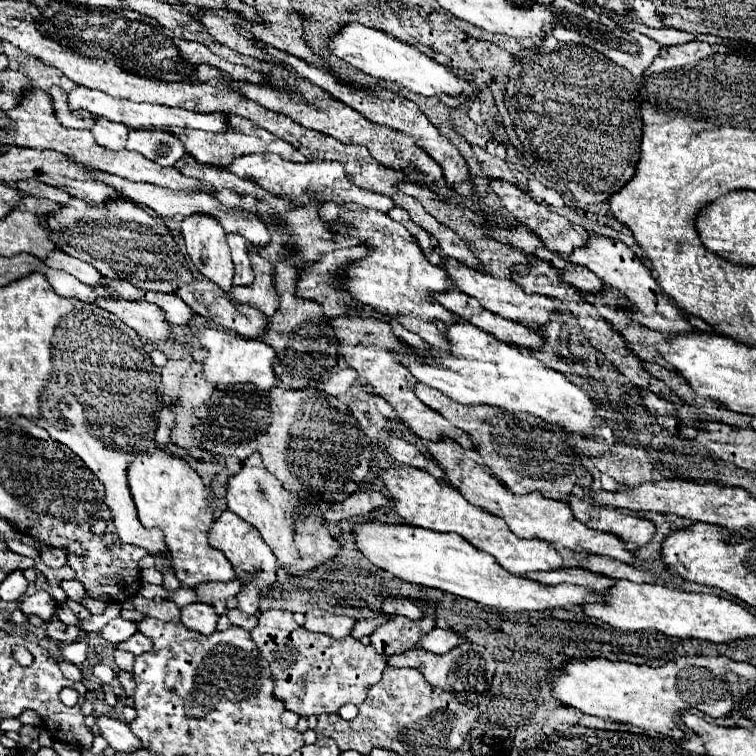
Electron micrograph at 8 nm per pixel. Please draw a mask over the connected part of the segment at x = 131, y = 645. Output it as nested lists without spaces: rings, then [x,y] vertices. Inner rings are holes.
[[[137,632],[137,634],[133,634],[129,640],[125,640],[125,642],[119,642],[119,644],[117,644],[117,648],[127,650],[127,652],[133,652],[133,654],[147,652],[147,650],[151,650],[151,646],[153,646],[151,638],[147,638],[147,636],[145,636],[145,634],[141,634],[141,632]]]

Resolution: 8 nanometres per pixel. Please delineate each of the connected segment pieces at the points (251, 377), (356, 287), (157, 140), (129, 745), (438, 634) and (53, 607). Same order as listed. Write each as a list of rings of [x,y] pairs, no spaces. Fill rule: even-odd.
[[[205,328],[197,332],[201,346],[209,352],[205,358],[205,378],[215,384],[255,384],[259,390],[271,390],[277,386],[277,374],[273,370],[275,364],[275,348],[261,342],[243,338],[237,332],[229,332],[223,328]]]
[[[329,200],[321,206],[321,216],[329,224],[345,222],[353,226],[357,232],[355,236],[359,236],[371,248],[371,256],[347,268],[343,288],[349,290],[351,296],[355,296],[359,302],[387,316],[393,316],[401,326],[411,332],[417,332],[431,346],[447,350],[451,344],[447,342],[447,336],[435,326],[435,320],[441,320],[443,324],[453,324],[459,316],[435,300],[435,294],[455,288],[455,282],[447,274],[445,266],[433,266],[423,254],[421,246],[409,234],[409,230],[399,222],[391,220],[389,214],[377,210],[361,210],[361,206],[339,204]]]
[[[131,130],[125,148],[135,150],[161,166],[173,166],[185,154],[185,146],[179,138],[167,130]]]
[[[97,716],[97,728],[101,732],[101,736],[109,742],[109,746],[113,750],[119,752],[135,752],[139,750],[141,742],[139,738],[131,732],[131,728],[115,718],[109,716]]]
[[[433,628],[431,632],[423,634],[419,640],[419,646],[433,652],[433,654],[445,654],[451,648],[455,648],[461,642],[459,634],[453,630],[443,630],[443,628]]]
[[[39,590],[33,596],[25,596],[19,604],[19,610],[23,610],[27,616],[37,614],[41,620],[49,620],[57,612],[57,602],[49,596],[49,592]]]

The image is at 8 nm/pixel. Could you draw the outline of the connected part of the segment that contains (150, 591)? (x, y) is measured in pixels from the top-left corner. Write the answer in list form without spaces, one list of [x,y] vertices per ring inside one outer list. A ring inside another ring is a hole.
[[[143,584],[139,588],[139,592],[145,596],[145,598],[155,598],[155,596],[161,596],[161,598],[167,598],[169,592],[163,588],[163,586],[155,586],[155,584]]]

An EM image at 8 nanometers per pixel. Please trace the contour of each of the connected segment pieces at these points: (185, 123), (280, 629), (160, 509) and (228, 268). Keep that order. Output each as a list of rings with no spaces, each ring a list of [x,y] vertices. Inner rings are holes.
[[[75,86],[69,92],[69,106],[71,110],[87,110],[95,116],[103,116],[111,122],[121,122],[129,128],[147,128],[147,126],[177,126],[177,128],[199,128],[199,130],[209,130],[209,132],[227,132],[233,126],[229,124],[229,118],[221,112],[213,114],[199,114],[199,112],[189,112],[183,108],[169,108],[169,106],[157,106],[157,104],[139,104],[131,102],[125,98],[113,98],[109,94],[103,94],[101,90],[91,90],[85,86]]]
[[[267,610],[259,614],[259,624],[251,630],[251,638],[271,666],[275,698],[279,698],[287,710],[301,716],[331,714],[347,702],[361,704],[367,698],[367,690],[381,680],[387,666],[387,658],[377,654],[373,646],[363,646],[353,636],[337,640],[327,634],[309,632],[295,624],[289,610]]]
[[[159,446],[137,452],[127,468],[127,482],[141,524],[145,528],[157,526],[163,530],[173,570],[181,584],[193,588],[203,582],[225,582],[235,578],[235,570],[225,554],[209,544],[209,530],[213,524],[209,490],[185,458],[175,456]]]
[[[191,214],[183,218],[181,222],[181,232],[185,240],[187,254],[191,256],[193,264],[199,268],[201,274],[211,278],[221,290],[231,290],[233,286],[233,260],[231,260],[231,248],[227,244],[227,234],[223,226],[219,224],[217,218],[211,218],[209,214]]]

